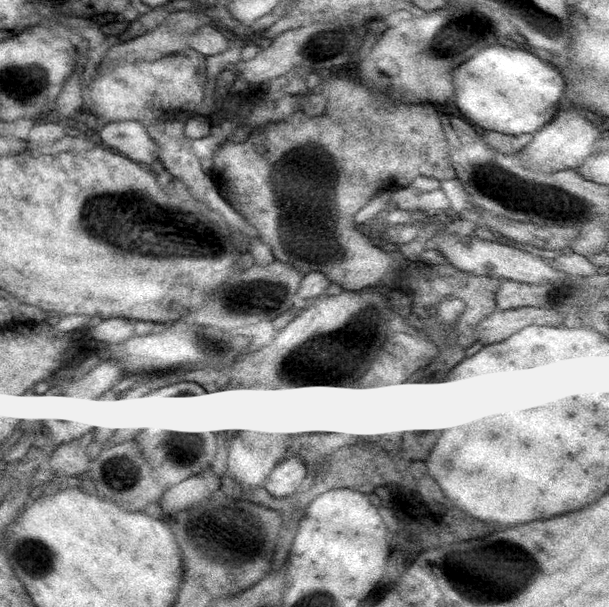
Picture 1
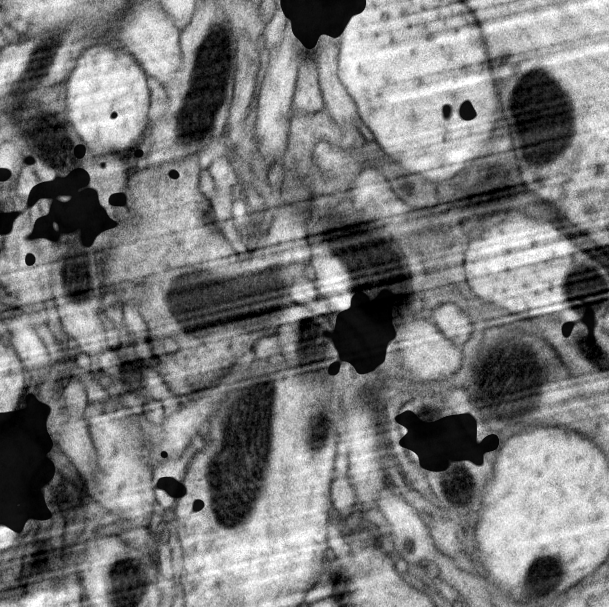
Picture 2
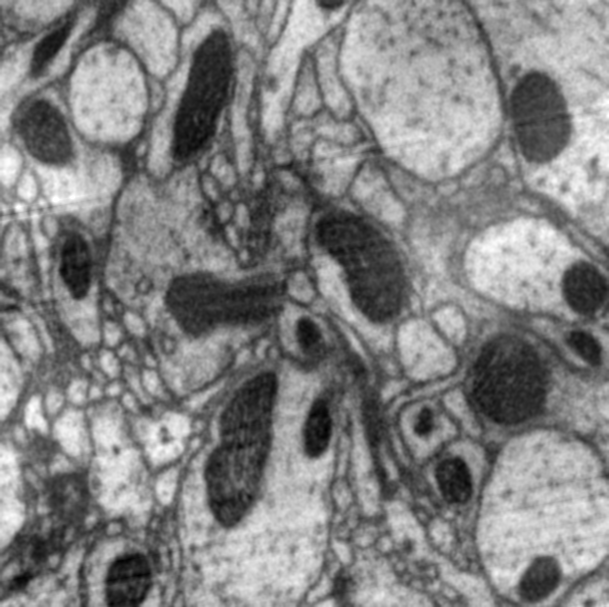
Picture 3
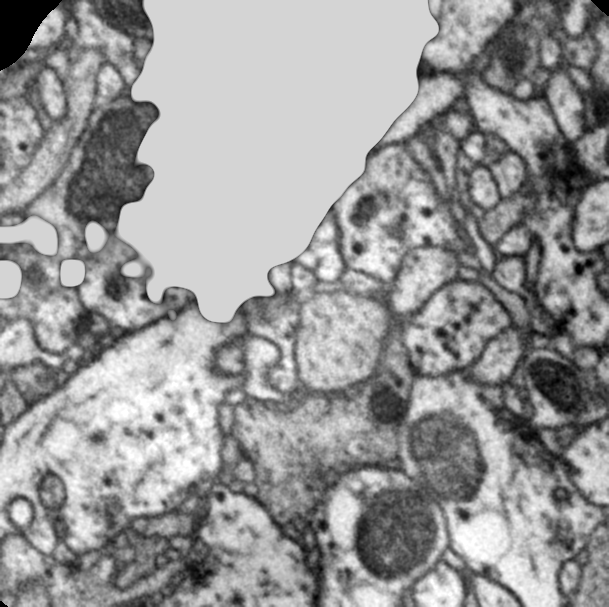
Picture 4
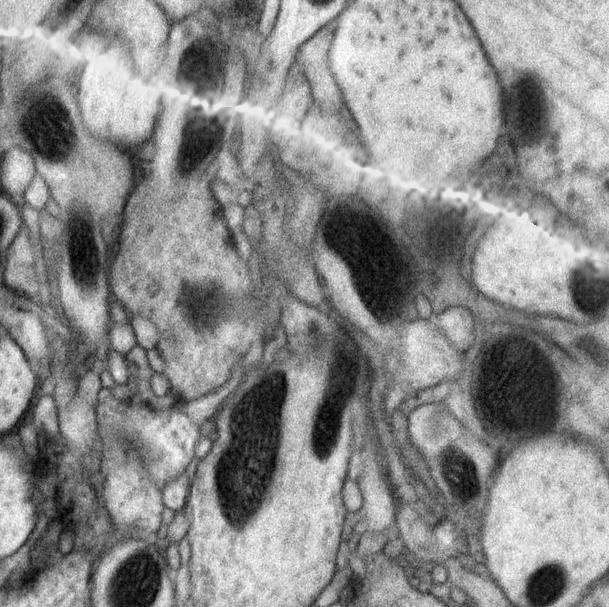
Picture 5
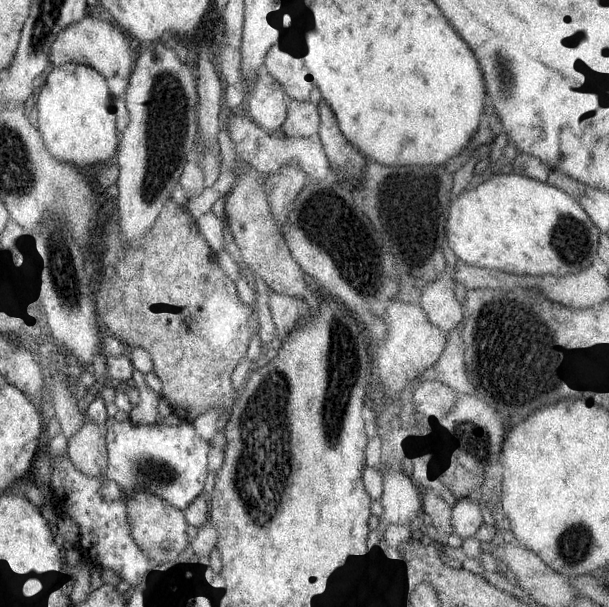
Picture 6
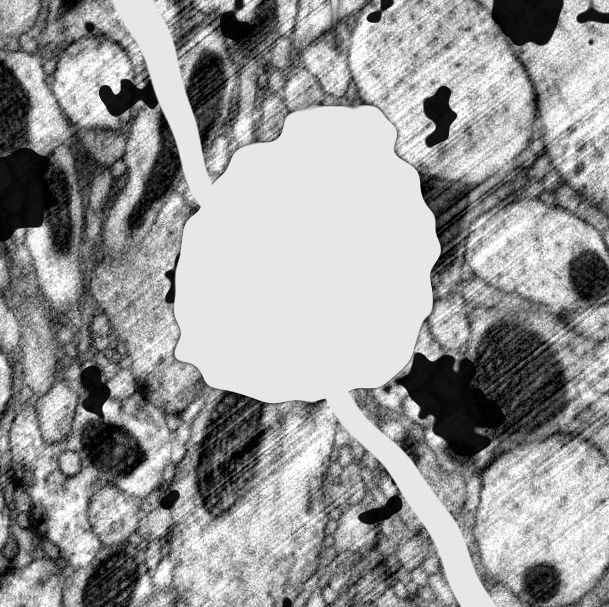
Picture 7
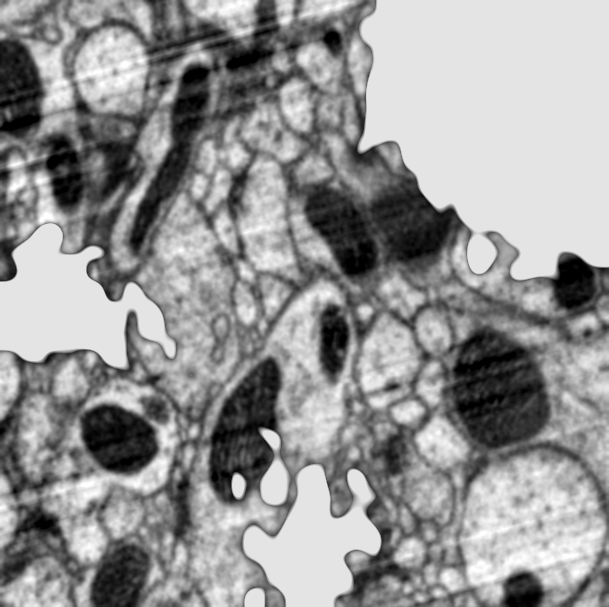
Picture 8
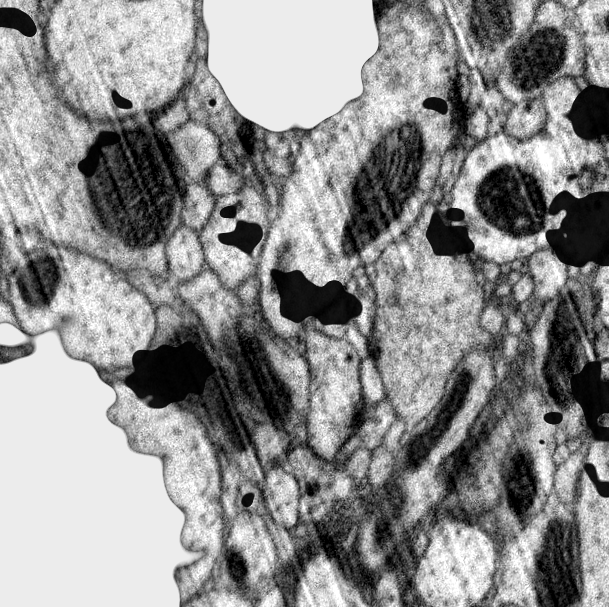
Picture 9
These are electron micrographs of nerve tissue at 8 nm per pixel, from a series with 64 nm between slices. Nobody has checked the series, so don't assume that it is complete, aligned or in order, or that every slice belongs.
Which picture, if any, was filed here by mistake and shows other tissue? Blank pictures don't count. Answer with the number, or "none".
4

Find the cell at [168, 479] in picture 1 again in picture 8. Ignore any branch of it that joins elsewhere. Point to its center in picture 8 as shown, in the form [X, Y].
[409, 412]

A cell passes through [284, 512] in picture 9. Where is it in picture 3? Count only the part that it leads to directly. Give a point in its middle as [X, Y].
[307, 101]

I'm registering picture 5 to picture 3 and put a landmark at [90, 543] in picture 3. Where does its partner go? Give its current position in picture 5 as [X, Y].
[100, 546]

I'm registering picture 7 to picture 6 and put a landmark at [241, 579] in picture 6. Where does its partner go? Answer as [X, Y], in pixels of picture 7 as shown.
[186, 572]

